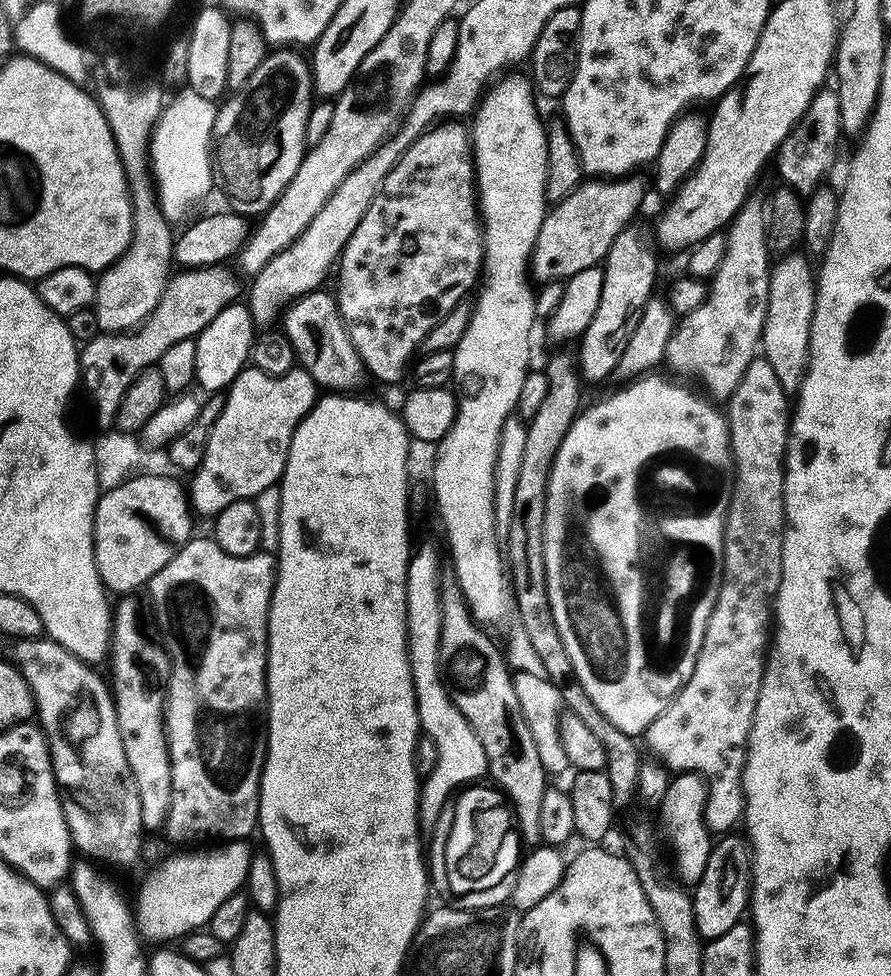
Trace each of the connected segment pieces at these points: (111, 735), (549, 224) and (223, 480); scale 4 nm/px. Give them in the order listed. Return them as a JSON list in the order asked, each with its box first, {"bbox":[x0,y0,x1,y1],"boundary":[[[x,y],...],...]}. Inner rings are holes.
[{"bbox":[10,639,144,868],"boundary":[[[21,639],[17,644],[20,645],[10,653],[10,659],[34,690],[38,723],[48,740],[75,851],[100,866],[113,864],[116,868],[128,868],[138,863],[140,851],[144,848],[144,800],[140,797],[141,785],[132,773],[123,750],[113,689],[108,684],[104,685],[103,678],[96,673],[99,671],[93,665],[83,664],[77,656],[52,640]]]},{"bbox":[530,174,648,284],"boundary":[[[633,174],[627,178],[592,178],[580,185],[580,188],[570,198],[555,205],[542,222],[542,230],[538,234],[536,249],[532,251],[530,272],[537,281],[552,284],[555,280],[567,282],[584,270],[599,268],[607,260],[614,242],[618,242],[618,234],[622,230],[633,227],[637,223],[636,215],[648,196],[648,188],[640,181],[639,175]]]},{"bbox":[190,366,318,518],"boundary":[[[249,366],[233,382],[227,396],[222,416],[216,418],[216,424],[207,433],[204,460],[191,477],[190,503],[199,515],[201,512],[209,518],[219,516],[222,510],[226,510],[226,506],[234,506],[234,502],[239,500],[255,501],[264,491],[277,487],[283,481],[292,439],[296,436],[298,426],[302,426],[302,422],[314,410],[318,399],[318,385],[308,370],[297,370],[285,376],[271,376]]]}]

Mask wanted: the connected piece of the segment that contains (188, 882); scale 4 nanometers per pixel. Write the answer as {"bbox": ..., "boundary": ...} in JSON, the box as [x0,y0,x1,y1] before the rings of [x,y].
{"bbox":[134,841,254,946],"boundary":[[[231,841],[227,844],[222,844],[213,848],[214,850],[206,850],[204,852],[196,852],[194,854],[182,854],[180,856],[174,856],[166,861],[164,861],[142,884],[140,888],[140,892],[138,894],[138,906],[135,905],[134,915],[135,915],[135,923],[138,932],[148,940],[152,942],[160,942],[162,946],[167,945],[164,944],[166,942],[172,942],[176,939],[182,940],[187,936],[193,934],[193,932],[201,931],[205,929],[212,921],[214,914],[217,912],[219,907],[223,905],[224,902],[228,901],[234,895],[237,895],[247,883],[248,874],[249,874],[249,866],[252,861],[252,857],[254,855],[254,850],[249,847],[250,844],[247,841]]]}

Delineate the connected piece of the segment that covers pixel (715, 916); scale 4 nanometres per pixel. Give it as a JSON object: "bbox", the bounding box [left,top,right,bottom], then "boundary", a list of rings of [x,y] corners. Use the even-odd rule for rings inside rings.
{"bbox":[694,834,752,941],"boundary":[[[728,834],[713,847],[706,874],[694,885],[694,918],[698,922],[700,937],[704,941],[722,938],[734,930],[749,915],[752,903],[752,849],[740,834]],[[741,836],[741,837],[740,837]]]}

